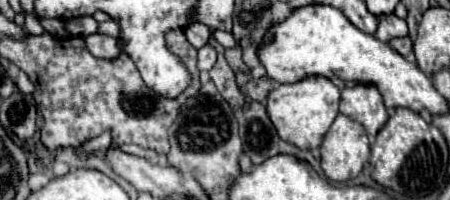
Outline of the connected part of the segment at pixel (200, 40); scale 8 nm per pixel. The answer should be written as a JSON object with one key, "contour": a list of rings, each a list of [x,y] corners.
{"contour":[[[196,21],[190,23],[190,27],[186,27],[184,33],[186,33],[186,39],[188,39],[196,49],[204,47],[204,45],[210,41],[210,27],[206,27],[204,23],[196,23]]]}

